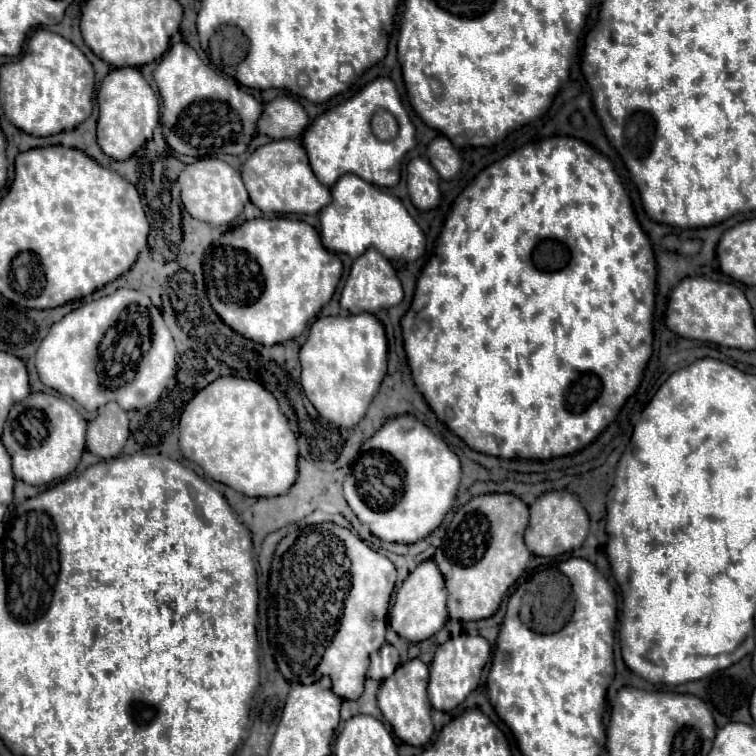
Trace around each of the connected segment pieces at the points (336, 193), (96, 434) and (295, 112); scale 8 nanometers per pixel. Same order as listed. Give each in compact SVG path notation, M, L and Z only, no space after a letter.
M355 174L341 176L331 188L331 196L333 202L319 212L321 240L327 250L359 258L367 248L377 248L389 260L405 262L413 262L425 254L425 234L397 196Z
M111 402L99 408L95 420L87 428L87 450L109 460L121 454L129 436L129 418L119 404Z
M281 96L265 104L265 110L259 118L259 134L265 134L273 140L299 138L307 126L309 126L307 112L297 100L289 96Z

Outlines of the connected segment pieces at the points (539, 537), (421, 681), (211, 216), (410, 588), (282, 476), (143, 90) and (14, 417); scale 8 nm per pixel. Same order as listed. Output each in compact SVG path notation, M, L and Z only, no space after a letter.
M553 490L553 492L541 494L531 504L531 520L525 532L525 544L533 554L559 556L559 554L571 552L583 544L587 534L589 534L589 516L577 496L565 490Z
M415 658L411 662L401 664L391 678L381 682L379 688L379 708L383 718L391 724L395 736L411 746L427 744L433 734L431 704L427 700L427 680L429 680L429 666Z
M199 158L197 162L185 166L177 182L181 186L181 202L185 210L193 218L213 226L231 224L243 212L243 206L249 200L247 190L241 182L241 174L235 168L231 168L227 162L217 158Z
M433 560L421 562L403 582L395 594L395 604L391 608L391 628L407 642L421 642L437 634L447 622L447 588L445 580Z
M219 378L203 388L183 410L179 420L179 448L183 456L199 464L205 474L217 482L227 484L245 496L279 496L285 494L297 478L297 438L281 414L277 400L255 380Z
M115 68L111 70L96 96L99 108L97 120L97 144L99 148L113 160L127 160L131 158L143 144L143 114L159 114L159 100L147 80L141 76L137 68Z
M31 392L15 404L5 422L1 442L13 460L13 474L31 486L43 486L69 476L85 450L85 418L63 398Z

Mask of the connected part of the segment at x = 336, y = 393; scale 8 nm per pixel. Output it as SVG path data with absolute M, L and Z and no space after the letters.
M373 314L319 318L299 352L301 386L321 418L335 426L353 428L367 412L387 374L387 338L383 324Z

